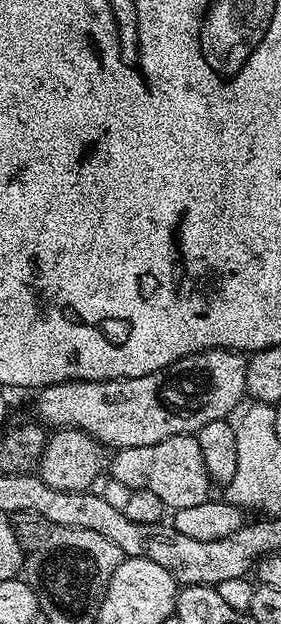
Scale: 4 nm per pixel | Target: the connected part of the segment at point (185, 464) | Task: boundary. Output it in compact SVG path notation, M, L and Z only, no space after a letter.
M194 435L165 438L153 446L120 448L110 457L109 476L127 488L156 496L171 510L201 506L212 495L213 485L201 458L201 446Z

